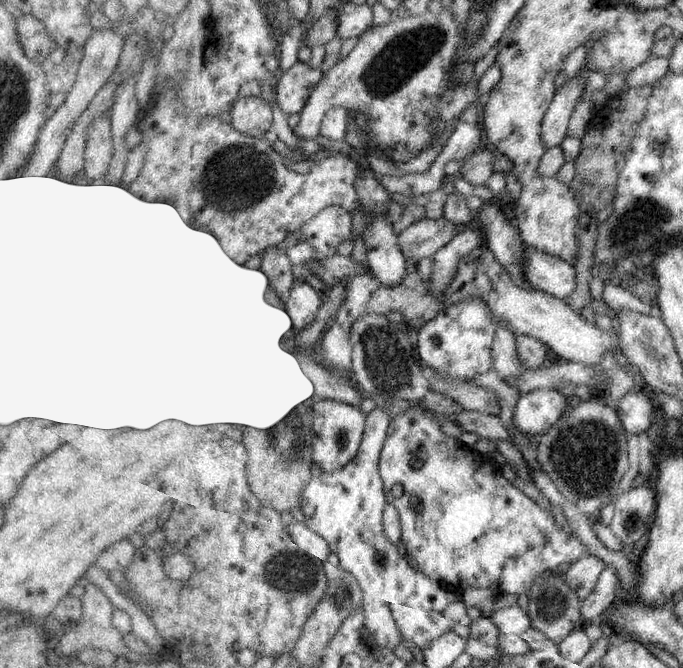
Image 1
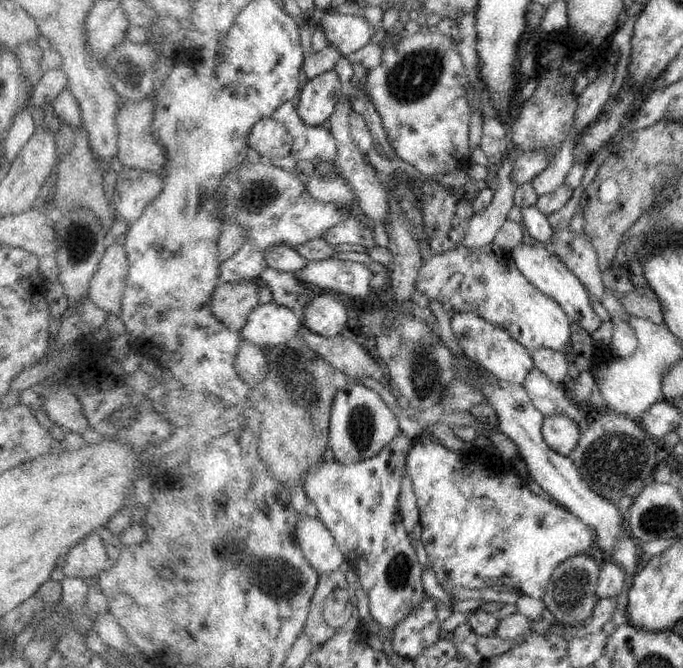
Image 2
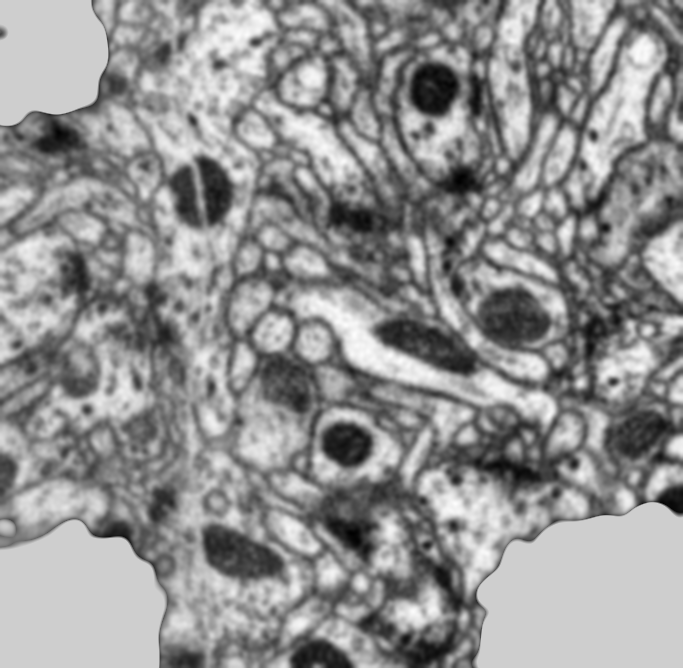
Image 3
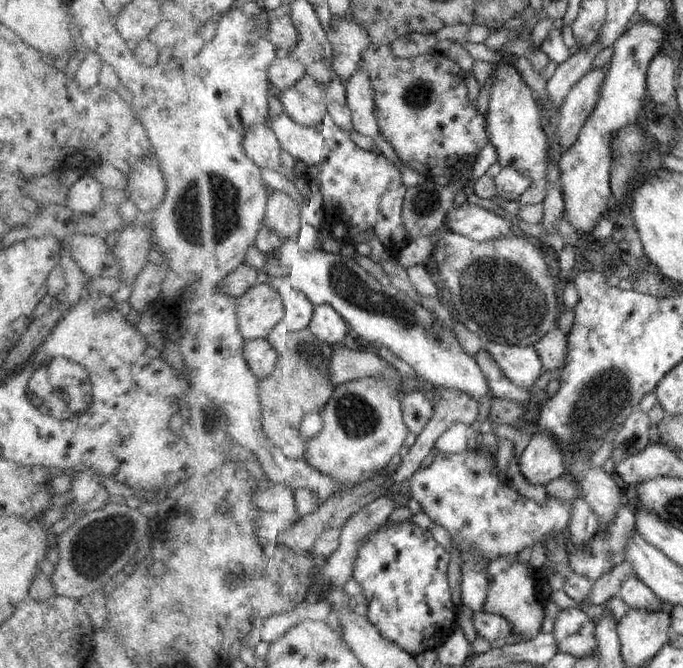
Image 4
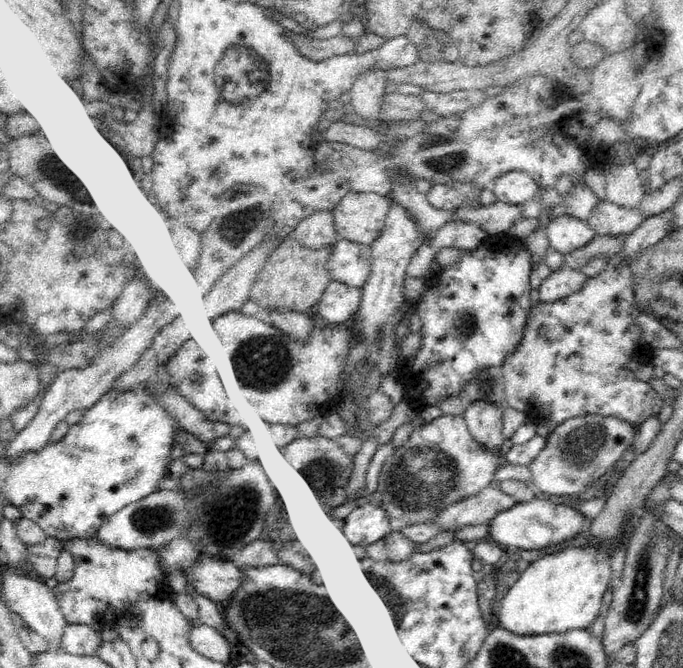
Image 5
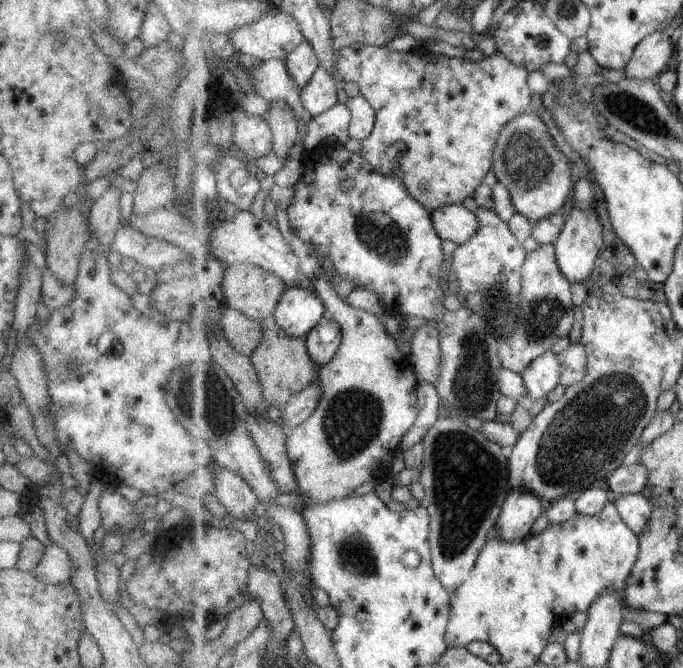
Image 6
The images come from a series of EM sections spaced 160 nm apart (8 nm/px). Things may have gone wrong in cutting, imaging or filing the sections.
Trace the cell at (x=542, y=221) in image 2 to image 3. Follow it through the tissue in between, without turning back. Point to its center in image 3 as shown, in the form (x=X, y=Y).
(x=624, y=359)

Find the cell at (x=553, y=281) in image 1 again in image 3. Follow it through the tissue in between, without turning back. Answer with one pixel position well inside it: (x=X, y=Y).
(x=501, y=253)

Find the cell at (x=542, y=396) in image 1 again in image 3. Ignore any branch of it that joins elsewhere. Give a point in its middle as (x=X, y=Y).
(x=569, y=434)

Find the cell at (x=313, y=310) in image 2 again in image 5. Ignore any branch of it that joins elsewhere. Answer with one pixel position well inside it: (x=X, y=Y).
(x=339, y=304)

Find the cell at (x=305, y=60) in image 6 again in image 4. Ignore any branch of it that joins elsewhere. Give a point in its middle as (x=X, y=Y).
(x=316, y=45)

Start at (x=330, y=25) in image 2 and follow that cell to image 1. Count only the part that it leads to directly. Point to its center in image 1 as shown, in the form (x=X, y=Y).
(x=352, y=21)

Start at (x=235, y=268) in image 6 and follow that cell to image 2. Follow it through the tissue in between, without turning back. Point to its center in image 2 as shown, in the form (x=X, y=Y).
(x=235, y=300)

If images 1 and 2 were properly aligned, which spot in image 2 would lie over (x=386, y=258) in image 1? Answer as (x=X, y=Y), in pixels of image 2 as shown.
(x=421, y=259)

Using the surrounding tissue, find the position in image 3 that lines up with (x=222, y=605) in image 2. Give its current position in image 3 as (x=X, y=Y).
(x=214, y=589)

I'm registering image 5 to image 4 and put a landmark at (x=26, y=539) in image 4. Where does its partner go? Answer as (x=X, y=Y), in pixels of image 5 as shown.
(x=90, y=89)

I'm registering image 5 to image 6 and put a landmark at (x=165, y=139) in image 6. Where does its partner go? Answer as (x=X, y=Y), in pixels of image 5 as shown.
(x=482, y=105)

